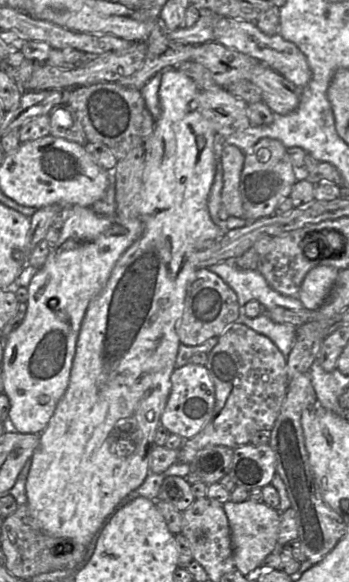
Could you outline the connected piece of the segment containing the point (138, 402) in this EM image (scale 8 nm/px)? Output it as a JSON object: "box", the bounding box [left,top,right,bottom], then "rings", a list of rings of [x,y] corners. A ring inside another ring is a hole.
{"box":[25,68,228,546],"rings":[[[168,68],[162,71],[160,82],[159,101],[161,113],[155,121],[152,134],[145,142],[145,167],[142,177],[141,213],[139,216],[144,224],[144,231],[141,237],[121,255],[105,287],[90,301],[87,307],[78,335],[69,385],[59,400],[47,427],[39,435],[39,445],[31,457],[31,467],[25,487],[27,496],[26,504],[41,529],[52,537],[69,539],[72,543],[78,543],[84,546],[88,546],[109,517],[117,510],[120,502],[129,493],[137,489],[149,473],[150,456],[155,446],[154,438],[156,429],[160,423],[160,418],[167,404],[172,386],[171,374],[175,369],[175,362],[180,345],[178,325],[184,311],[187,287],[196,271],[196,268],[190,262],[190,255],[195,251],[197,242],[208,239],[217,240],[225,231],[228,231],[220,229],[212,221],[207,205],[216,171],[216,157],[214,153],[216,131],[212,123],[202,114],[202,109],[199,106],[201,89],[190,77],[176,68]]]}

